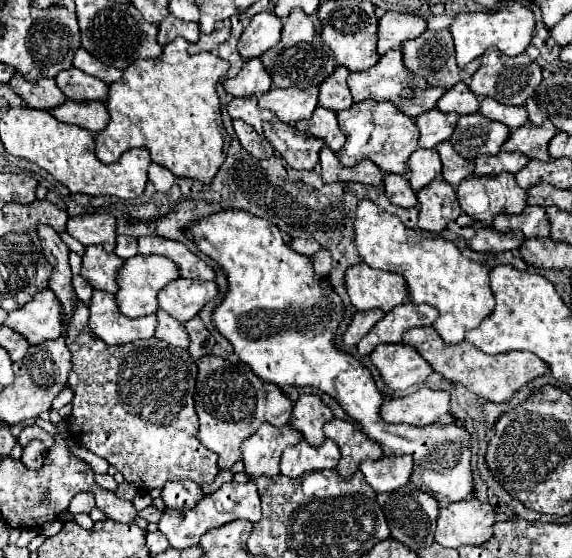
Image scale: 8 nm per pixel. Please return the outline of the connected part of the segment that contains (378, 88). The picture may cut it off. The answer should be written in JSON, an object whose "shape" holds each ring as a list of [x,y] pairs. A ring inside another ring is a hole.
{"shape":[[[389,50],[385,56],[381,56],[381,60],[363,72],[351,72],[347,78],[347,86],[351,90],[353,102],[361,102],[365,98],[373,98],[373,100],[387,100],[391,102],[397,110],[401,110],[405,116],[409,118],[417,118],[423,112],[431,110],[437,106],[437,100],[445,94],[445,88],[435,88],[431,86],[425,78],[413,74],[409,68],[405,68],[403,64],[403,54],[401,50]]]}

